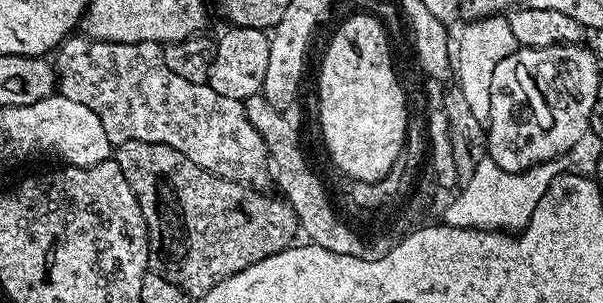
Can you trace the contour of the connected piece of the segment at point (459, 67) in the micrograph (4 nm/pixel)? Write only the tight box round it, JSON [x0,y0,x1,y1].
[454,16,517,123]

